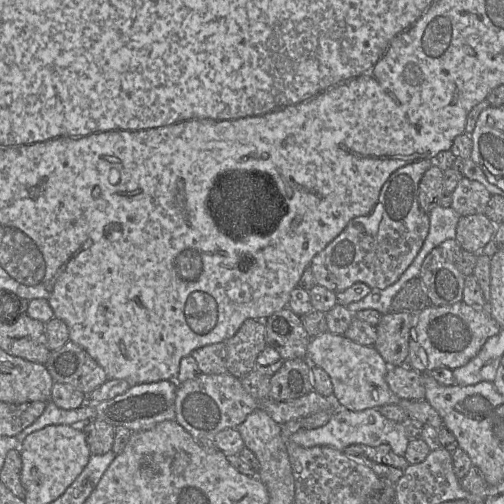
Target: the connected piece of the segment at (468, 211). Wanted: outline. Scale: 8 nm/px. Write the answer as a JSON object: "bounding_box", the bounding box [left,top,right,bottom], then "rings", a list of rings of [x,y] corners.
{"bounding_box":[451,177,491,215],"rings":[[[463,177],[452,193],[451,207],[460,215],[485,214],[491,193],[480,182]]]}

